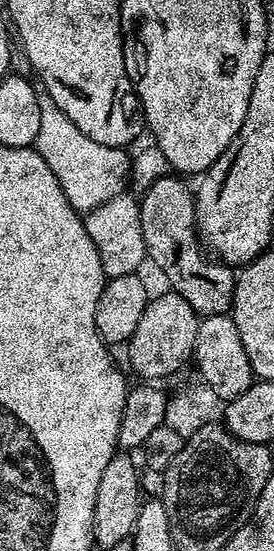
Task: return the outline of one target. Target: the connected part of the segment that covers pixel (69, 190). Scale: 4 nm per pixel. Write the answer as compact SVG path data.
M44 89L38 90L39 101L39 137L35 149L43 161L47 161L47 169L55 173L55 181L59 181L59 189L71 201L71 205L79 213L94 211L111 197L122 194L126 190L130 178L130 156L122 148L111 145L99 145L99 141L91 141L87 133L77 128L71 117L51 101Z

